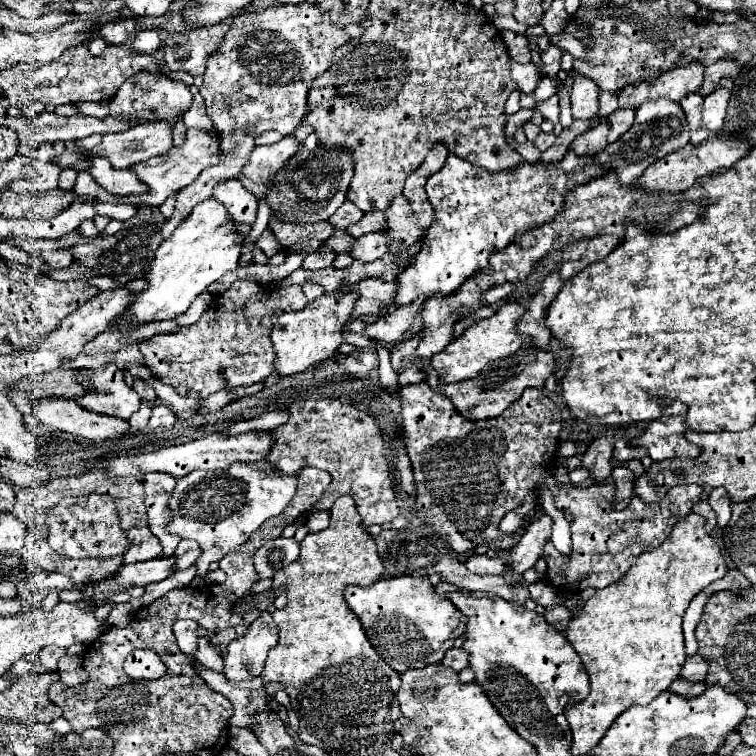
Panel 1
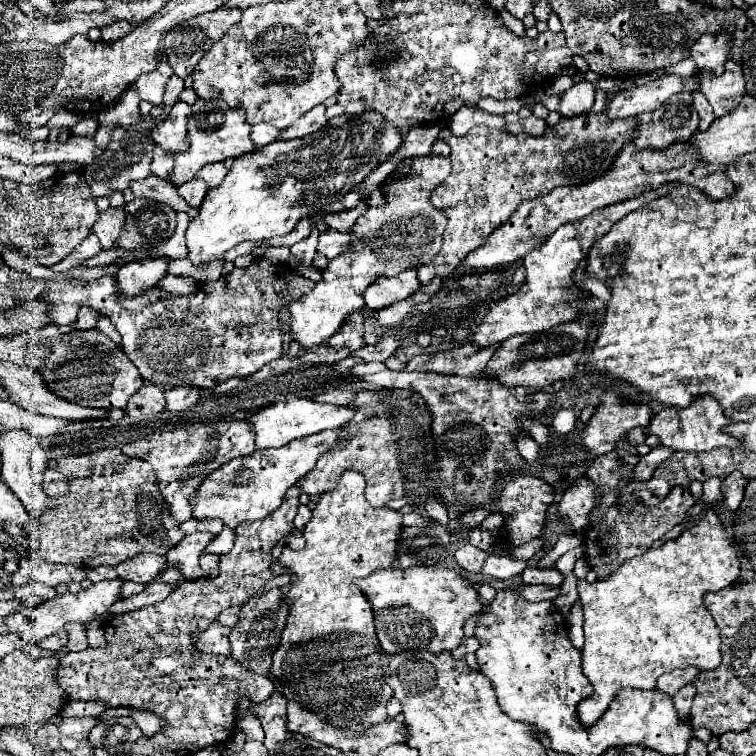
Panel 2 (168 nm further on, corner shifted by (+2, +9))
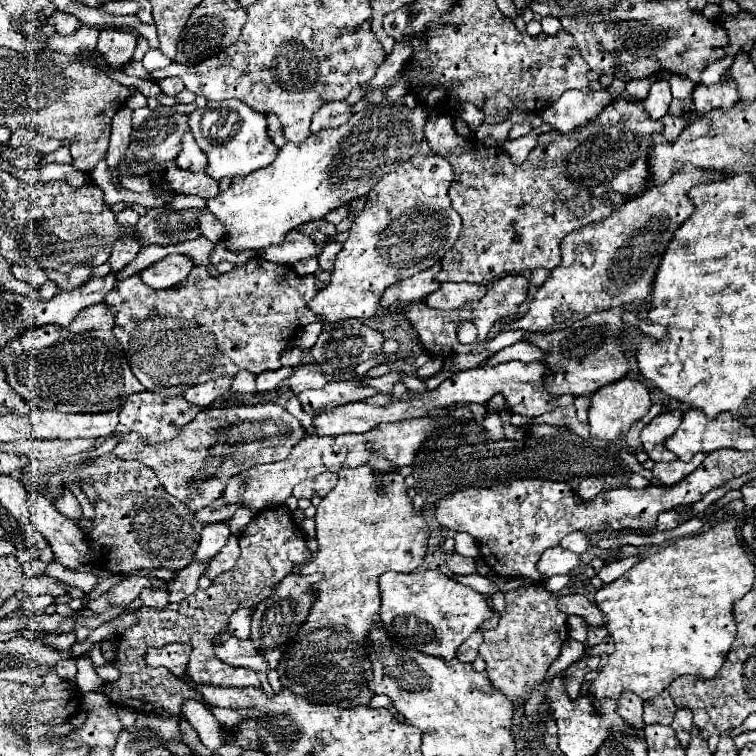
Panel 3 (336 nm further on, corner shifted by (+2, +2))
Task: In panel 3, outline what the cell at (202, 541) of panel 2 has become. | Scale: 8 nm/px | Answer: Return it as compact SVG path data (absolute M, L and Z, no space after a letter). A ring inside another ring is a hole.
M219 523L219 525L207 525L201 531L201 541L199 547L193 555L193 561L209 561L213 559L227 543L229 539L229 525L227 523Z

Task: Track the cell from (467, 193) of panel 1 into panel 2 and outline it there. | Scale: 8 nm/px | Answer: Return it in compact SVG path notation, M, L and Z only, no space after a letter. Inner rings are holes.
M583 114L561 118L555 126L547 126L543 136L511 134L501 128L477 126L467 136L457 138L449 128L443 128L443 138L451 148L453 172L431 194L431 202L441 208L449 222L443 234L441 252L433 262L419 268L421 284L441 274L441 268L457 268L469 252L483 246L495 228L503 226L523 200L537 198L557 186L579 186L599 178L617 158L625 144L639 128L637 118L607 120L603 114Z

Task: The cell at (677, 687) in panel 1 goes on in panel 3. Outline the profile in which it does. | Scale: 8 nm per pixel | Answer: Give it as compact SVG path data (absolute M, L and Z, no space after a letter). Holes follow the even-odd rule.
M679 707L677 711L675 711L675 717L673 717L673 723L671 723L671 727L675 729L675 733L677 733L677 739L679 739L679 743L683 745L683 747L687 747L687 743L689 743L689 739L691 739L691 709L687 709L687 707Z

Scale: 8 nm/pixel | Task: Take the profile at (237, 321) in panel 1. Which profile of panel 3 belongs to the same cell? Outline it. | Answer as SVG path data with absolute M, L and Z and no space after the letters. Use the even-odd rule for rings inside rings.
M255 257L249 263L233 269L233 271L229 271L225 275L219 275L219 277L211 277L205 267L195 267L195 271L191 271L191 275L183 283L177 283L177 287L171 287L171 289L153 289L153 287L147 287L137 275L131 275L131 277L119 281L107 293L107 297L105 297L103 303L107 307L115 309L115 327L113 327L113 333L119 339L119 343L123 347L123 353L127 355L127 361L131 365L131 371L141 381L141 385L145 389L149 389L149 391L159 391L159 395L181 395L189 387L195 387L195 385L201 385L201 383L207 383L207 381L215 381L215 379L219 379L223 375L235 375L241 369L251 371L253 375L259 375L263 371L279 369L281 367L279 355L281 355L281 351L285 351L291 345L291 337L295 335L295 331L301 329L303 325L315 321L315 315L311 311L307 311L307 303L311 301L311 297L315 293L317 293L317 285L315 285L313 277L299 277L291 267L279 267L279 263L271 263L271 261L263 259L263 257Z

